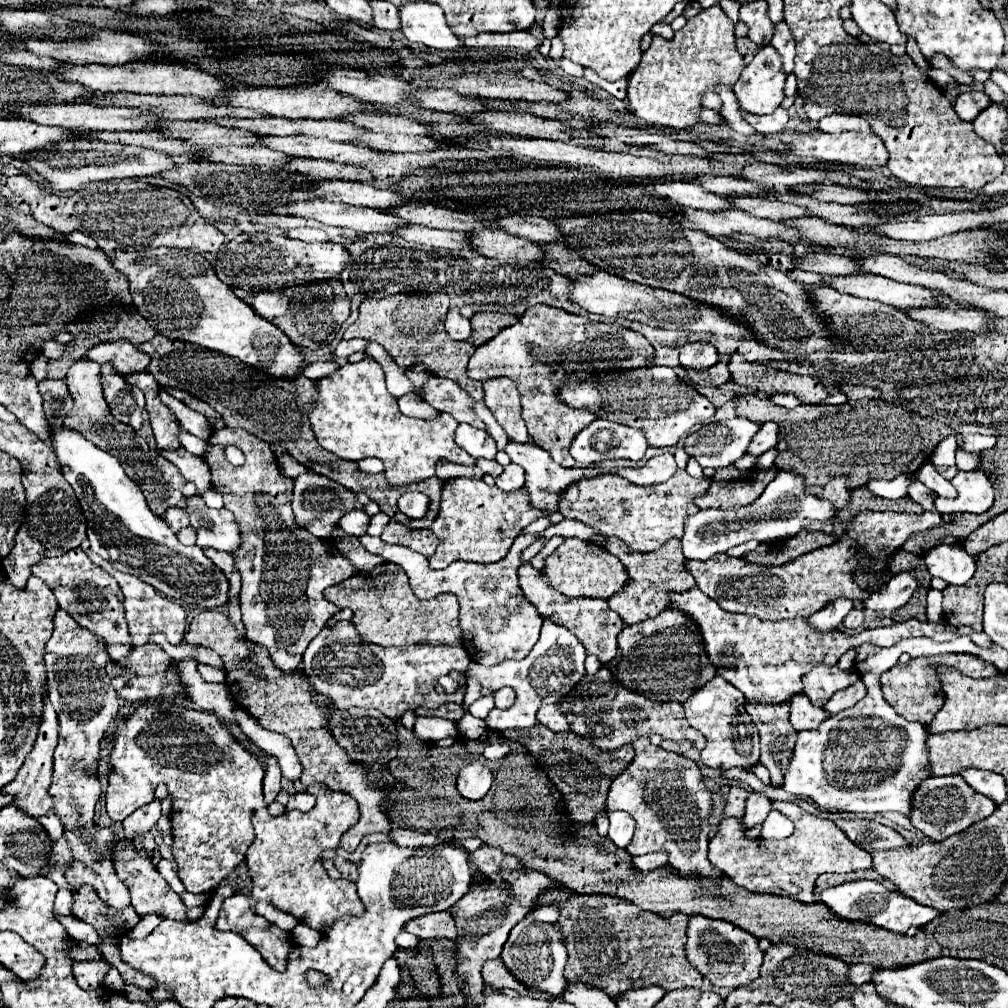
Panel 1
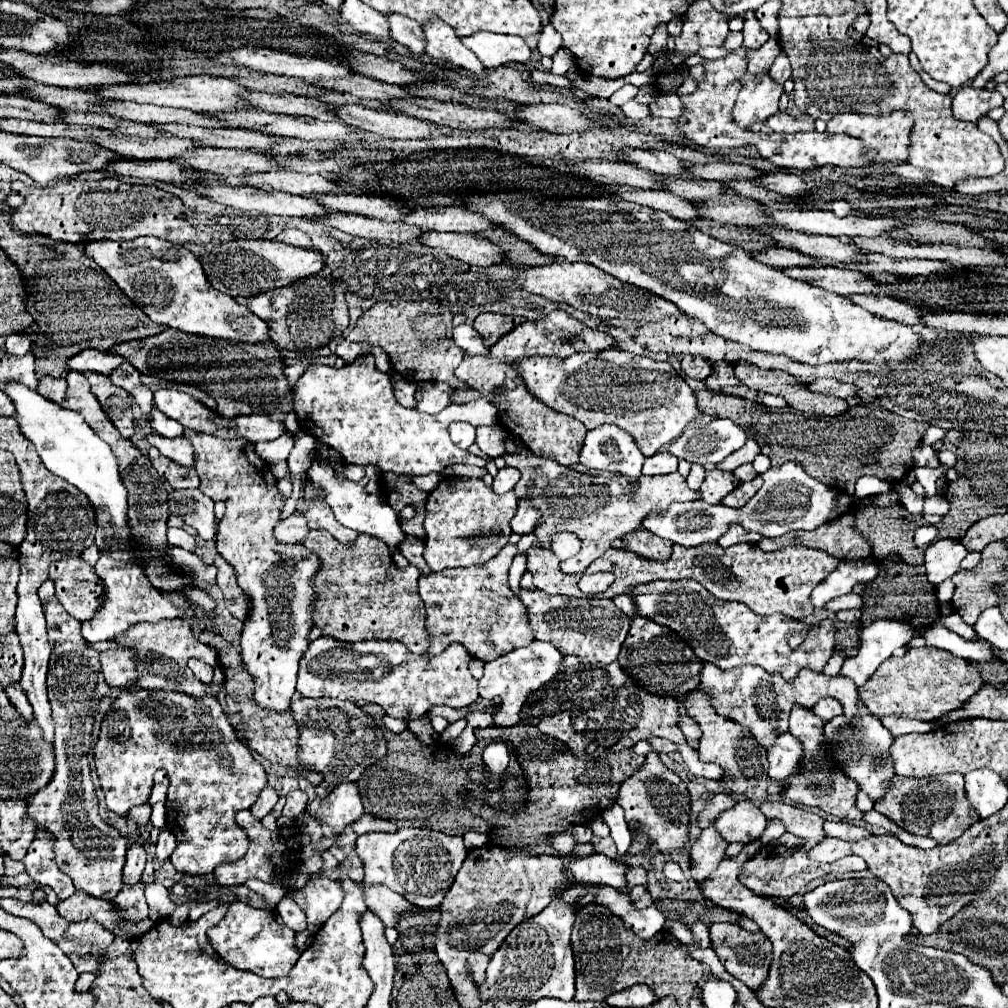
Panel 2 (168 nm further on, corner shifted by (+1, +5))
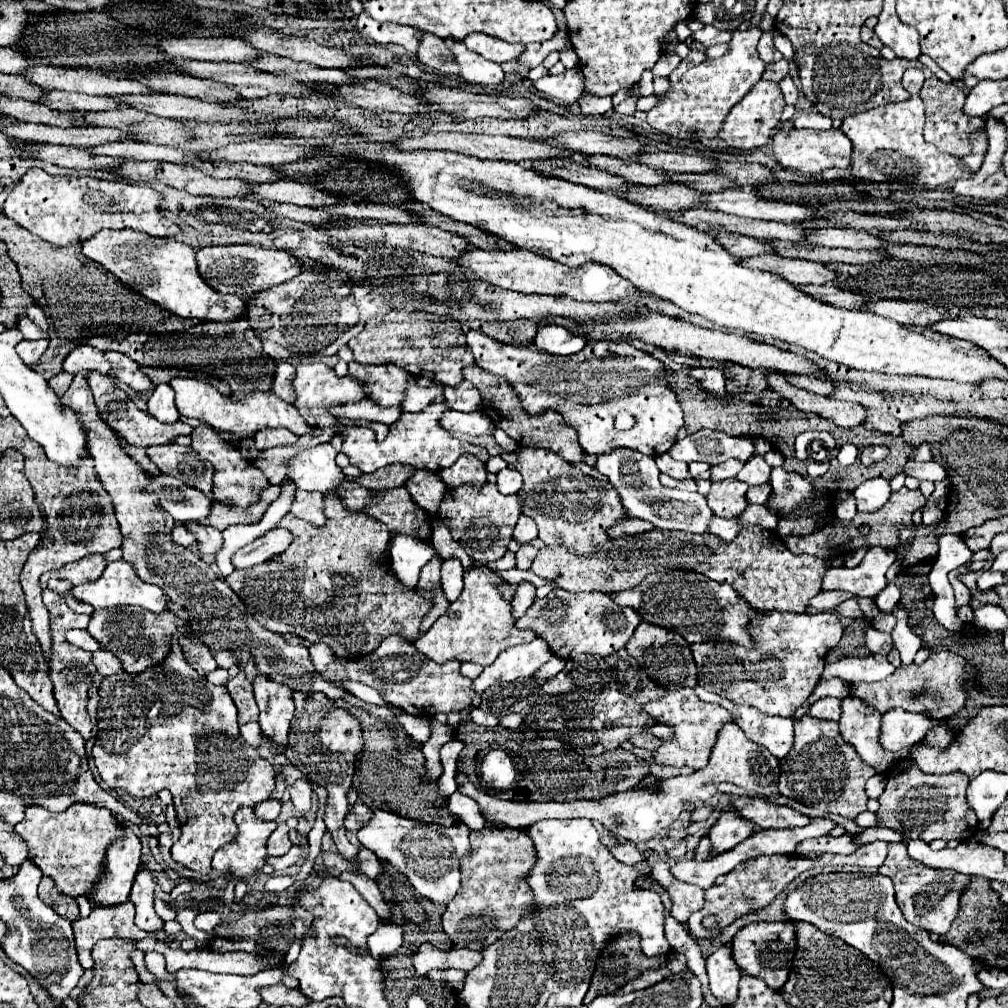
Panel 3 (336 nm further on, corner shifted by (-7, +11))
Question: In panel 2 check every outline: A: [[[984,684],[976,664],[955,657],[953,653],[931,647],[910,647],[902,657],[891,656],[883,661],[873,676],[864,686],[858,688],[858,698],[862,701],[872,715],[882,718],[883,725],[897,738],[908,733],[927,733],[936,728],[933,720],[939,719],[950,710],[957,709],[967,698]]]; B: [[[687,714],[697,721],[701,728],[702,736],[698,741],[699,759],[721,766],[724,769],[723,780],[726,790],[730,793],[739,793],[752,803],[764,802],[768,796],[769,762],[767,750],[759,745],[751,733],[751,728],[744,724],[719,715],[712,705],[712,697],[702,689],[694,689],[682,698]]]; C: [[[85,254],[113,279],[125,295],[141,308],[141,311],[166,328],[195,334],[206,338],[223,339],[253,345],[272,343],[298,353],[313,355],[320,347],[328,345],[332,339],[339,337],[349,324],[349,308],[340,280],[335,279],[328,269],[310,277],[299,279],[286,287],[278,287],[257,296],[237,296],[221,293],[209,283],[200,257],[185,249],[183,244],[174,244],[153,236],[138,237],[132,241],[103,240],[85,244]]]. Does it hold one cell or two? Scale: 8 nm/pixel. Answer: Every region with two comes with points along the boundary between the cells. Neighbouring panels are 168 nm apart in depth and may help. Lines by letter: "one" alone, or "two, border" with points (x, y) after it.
A: two, border (882, 718), (884, 716), (904, 716), (932, 722)
B: one
C: two, border (236, 298), (238, 302), (244, 304), (267, 325), (272, 341)

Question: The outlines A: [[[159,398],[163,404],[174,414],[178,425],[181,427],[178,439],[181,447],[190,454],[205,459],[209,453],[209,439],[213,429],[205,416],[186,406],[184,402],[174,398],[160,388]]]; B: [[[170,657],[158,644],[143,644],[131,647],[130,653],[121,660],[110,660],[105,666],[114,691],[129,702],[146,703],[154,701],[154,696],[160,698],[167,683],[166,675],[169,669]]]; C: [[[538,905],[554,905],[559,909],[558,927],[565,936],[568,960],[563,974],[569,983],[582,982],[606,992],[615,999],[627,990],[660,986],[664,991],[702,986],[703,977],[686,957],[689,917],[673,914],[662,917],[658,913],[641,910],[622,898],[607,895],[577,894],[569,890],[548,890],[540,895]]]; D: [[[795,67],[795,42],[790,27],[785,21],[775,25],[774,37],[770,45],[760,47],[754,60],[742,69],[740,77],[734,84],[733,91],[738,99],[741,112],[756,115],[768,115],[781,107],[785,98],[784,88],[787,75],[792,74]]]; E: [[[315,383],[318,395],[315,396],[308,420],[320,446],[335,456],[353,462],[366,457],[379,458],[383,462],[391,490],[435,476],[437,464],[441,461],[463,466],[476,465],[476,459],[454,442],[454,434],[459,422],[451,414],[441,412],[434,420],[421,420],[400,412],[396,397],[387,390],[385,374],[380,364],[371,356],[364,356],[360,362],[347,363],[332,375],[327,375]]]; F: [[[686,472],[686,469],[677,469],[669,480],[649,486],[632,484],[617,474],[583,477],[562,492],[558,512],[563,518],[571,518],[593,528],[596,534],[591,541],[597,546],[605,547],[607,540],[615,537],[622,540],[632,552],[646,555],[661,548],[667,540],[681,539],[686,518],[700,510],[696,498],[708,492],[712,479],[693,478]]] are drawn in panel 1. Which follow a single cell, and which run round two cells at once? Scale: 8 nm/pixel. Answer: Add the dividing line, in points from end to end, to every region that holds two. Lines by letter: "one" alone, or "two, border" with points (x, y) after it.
A: two, border (181, 429), (186, 429), (197, 437), (208, 441)
B: one
C: one
D: two, border (770, 44), (780, 57), (781, 69), (787, 74)
E: one
F: one

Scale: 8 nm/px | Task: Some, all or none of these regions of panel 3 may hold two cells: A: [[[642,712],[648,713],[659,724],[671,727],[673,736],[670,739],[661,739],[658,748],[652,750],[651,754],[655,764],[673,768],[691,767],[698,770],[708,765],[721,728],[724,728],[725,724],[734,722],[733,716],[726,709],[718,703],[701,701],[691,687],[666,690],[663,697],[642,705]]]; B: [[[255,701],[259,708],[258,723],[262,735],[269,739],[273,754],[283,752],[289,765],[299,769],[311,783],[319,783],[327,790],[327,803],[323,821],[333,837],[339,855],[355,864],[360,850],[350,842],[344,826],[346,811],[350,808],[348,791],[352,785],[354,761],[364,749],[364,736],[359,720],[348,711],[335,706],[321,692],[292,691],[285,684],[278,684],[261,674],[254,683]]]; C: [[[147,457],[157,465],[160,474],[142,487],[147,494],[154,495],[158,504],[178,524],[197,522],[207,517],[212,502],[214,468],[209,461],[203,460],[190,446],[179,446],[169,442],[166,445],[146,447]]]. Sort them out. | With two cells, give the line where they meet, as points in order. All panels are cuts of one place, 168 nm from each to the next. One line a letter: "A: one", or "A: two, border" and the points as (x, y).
A: one
B: two, border (294, 692), (291, 695), (294, 711), (289, 724), (287, 744), (283, 752)
C: two, border (160, 474), (174, 476), (188, 486), (193, 486), (210, 497)

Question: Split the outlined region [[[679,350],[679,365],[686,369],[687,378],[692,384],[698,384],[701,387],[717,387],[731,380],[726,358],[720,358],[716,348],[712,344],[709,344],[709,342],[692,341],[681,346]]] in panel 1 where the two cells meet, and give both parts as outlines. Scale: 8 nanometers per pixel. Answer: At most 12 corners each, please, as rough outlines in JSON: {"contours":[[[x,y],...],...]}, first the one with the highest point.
{"contours":[[[709,342],[681,346],[679,365],[705,370],[720,359]],[[726,358],[705,370],[687,369],[698,386],[722,386],[731,380]]]}

